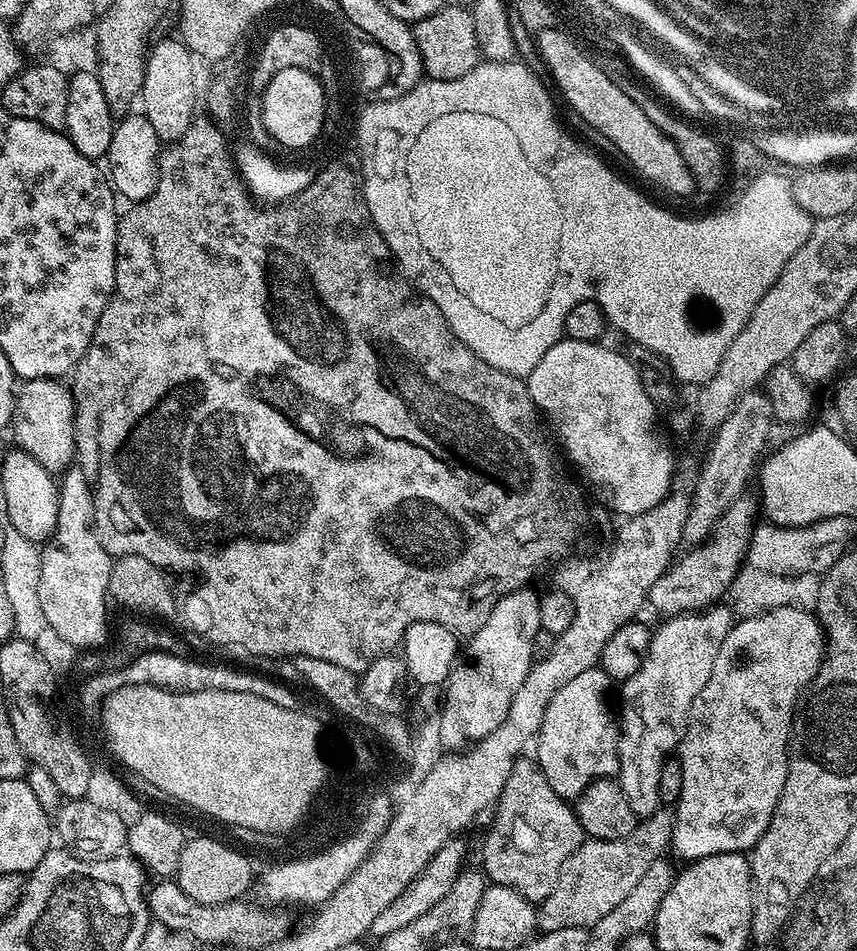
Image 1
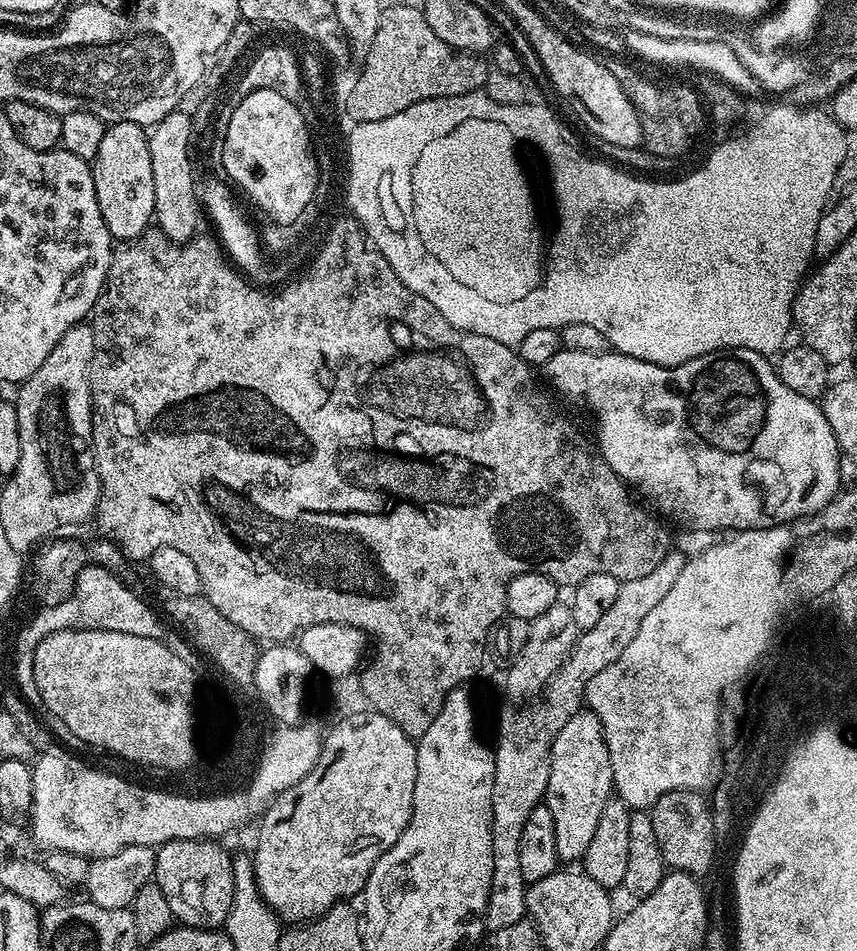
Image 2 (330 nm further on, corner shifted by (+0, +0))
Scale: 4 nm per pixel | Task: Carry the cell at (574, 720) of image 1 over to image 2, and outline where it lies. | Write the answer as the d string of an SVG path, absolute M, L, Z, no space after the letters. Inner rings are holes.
M581 710L558 730L550 749L550 782L546 803L554 814L554 846L558 846L561 861L583 861L586 846L598 830L602 806L613 799L610 754L604 741L602 722L590 710Z

